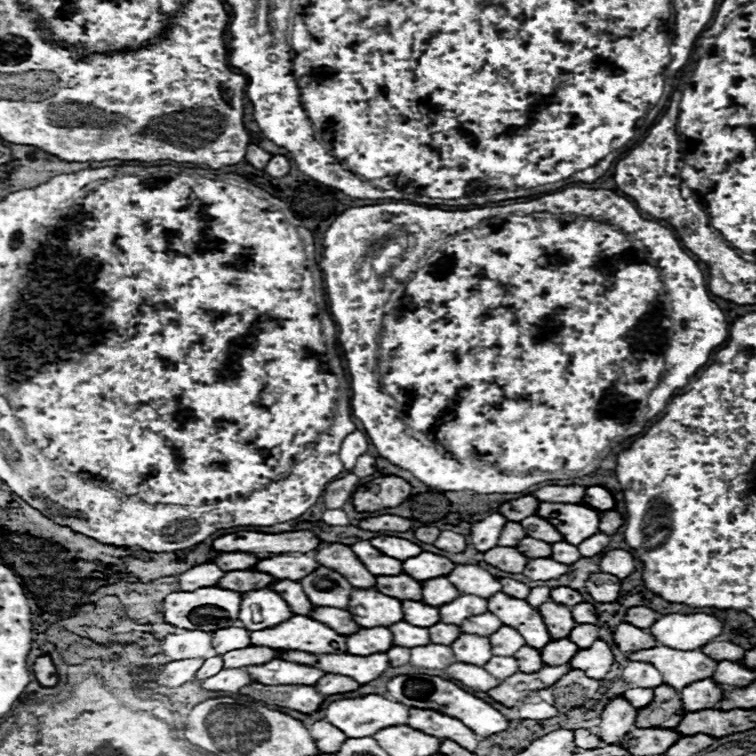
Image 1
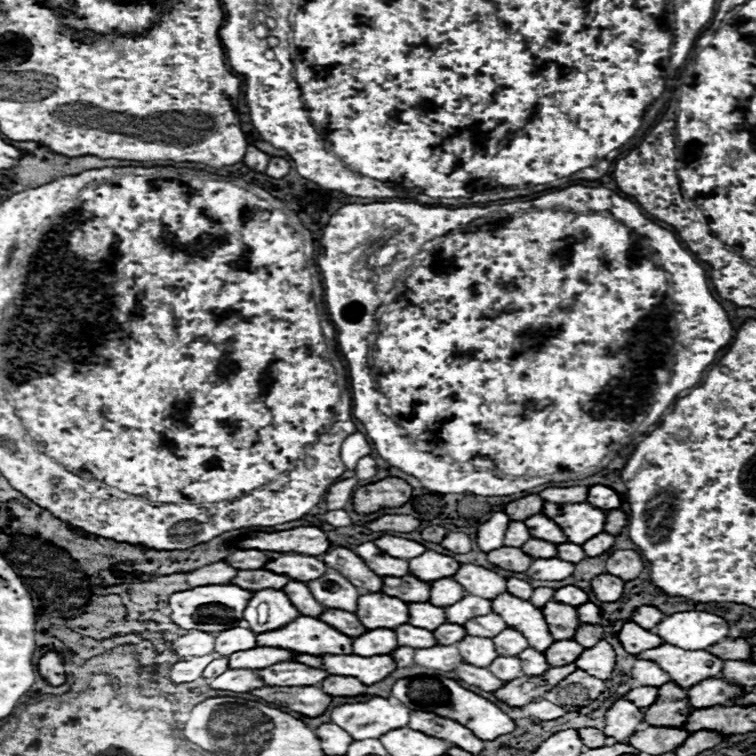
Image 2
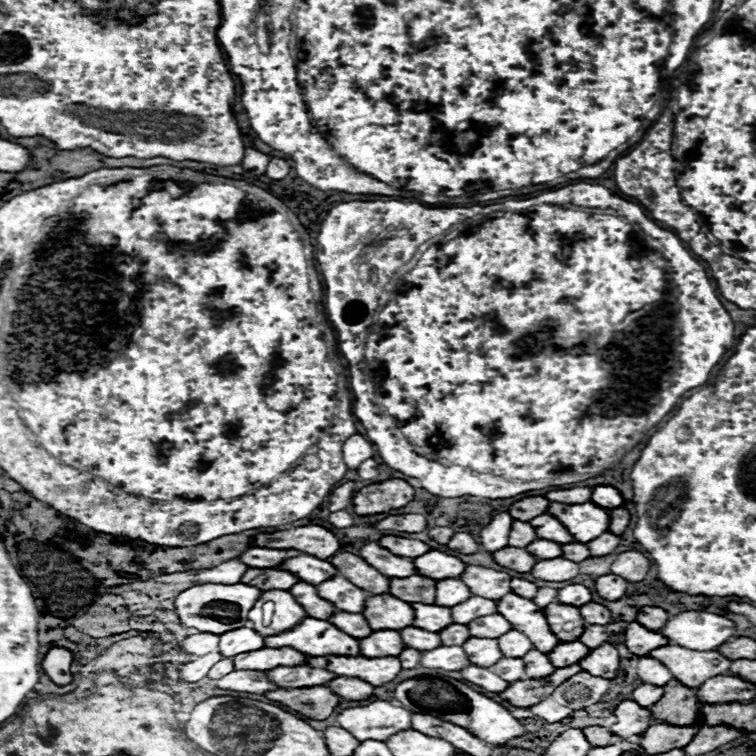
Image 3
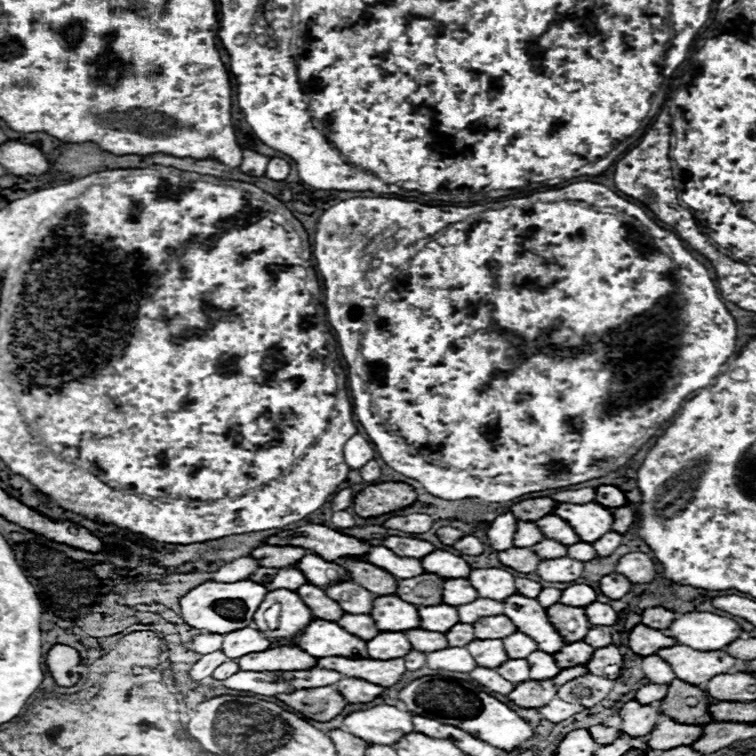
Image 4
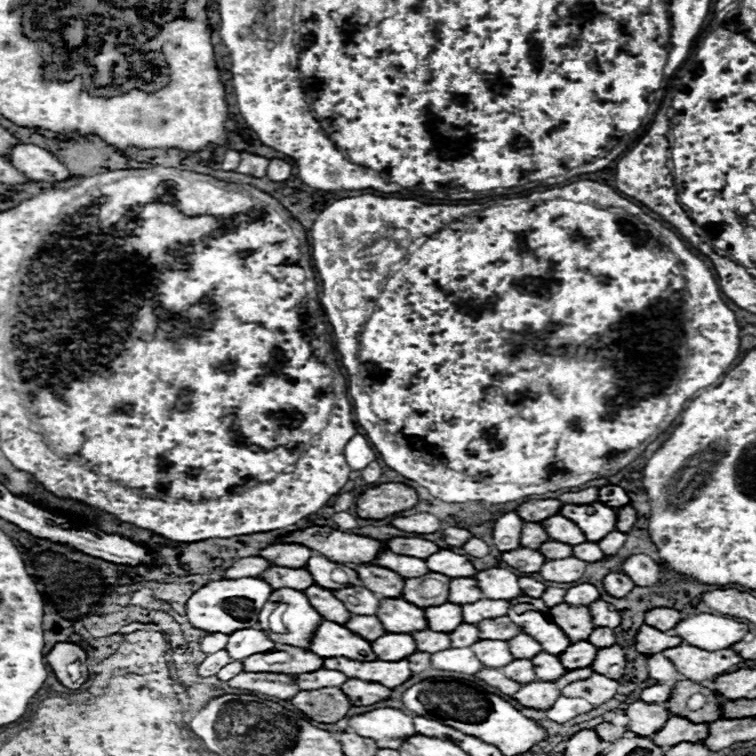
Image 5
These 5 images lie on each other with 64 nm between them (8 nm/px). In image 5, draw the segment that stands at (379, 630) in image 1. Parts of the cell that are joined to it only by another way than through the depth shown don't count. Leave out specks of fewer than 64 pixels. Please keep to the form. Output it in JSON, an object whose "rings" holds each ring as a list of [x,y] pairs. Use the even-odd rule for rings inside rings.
{"rings":[[[384,634],[372,642],[380,660],[404,660],[416,652],[416,642],[410,634]]]}

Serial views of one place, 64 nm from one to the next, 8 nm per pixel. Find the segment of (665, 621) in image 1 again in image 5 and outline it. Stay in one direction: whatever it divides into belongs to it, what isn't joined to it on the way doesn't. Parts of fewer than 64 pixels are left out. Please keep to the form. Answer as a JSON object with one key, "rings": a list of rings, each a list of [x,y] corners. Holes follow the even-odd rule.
{"rings":[[[694,614],[680,620],[676,628],[666,631],[669,636],[680,636],[684,644],[698,646],[702,650],[724,650],[744,640],[748,624],[716,614]]]}

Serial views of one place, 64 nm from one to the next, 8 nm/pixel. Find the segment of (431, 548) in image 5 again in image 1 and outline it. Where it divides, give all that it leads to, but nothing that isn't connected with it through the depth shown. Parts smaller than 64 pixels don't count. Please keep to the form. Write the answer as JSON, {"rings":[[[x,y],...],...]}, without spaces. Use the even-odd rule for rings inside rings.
{"rings":[[[378,536],[378,538],[372,538],[370,542],[374,548],[380,548],[380,552],[386,552],[396,560],[408,560],[408,556],[418,556],[422,552],[418,544],[396,536]]]}

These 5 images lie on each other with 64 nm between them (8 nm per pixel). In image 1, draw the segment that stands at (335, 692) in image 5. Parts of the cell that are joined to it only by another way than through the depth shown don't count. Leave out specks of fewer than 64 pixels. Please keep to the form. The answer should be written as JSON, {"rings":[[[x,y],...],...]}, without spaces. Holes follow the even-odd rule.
{"rings":[[[256,682],[248,688],[242,688],[240,694],[302,714],[314,714],[324,702],[324,696],[314,686],[264,686]]]}

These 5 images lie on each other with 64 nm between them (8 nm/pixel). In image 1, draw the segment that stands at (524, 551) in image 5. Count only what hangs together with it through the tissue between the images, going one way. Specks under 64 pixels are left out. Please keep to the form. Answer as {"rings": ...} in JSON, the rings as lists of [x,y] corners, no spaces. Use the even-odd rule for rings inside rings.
{"rings":[[[496,546],[488,552],[484,552],[484,560],[504,572],[512,572],[512,574],[520,574],[524,572],[524,566],[528,564],[528,558],[524,558],[516,548],[502,548]]]}

